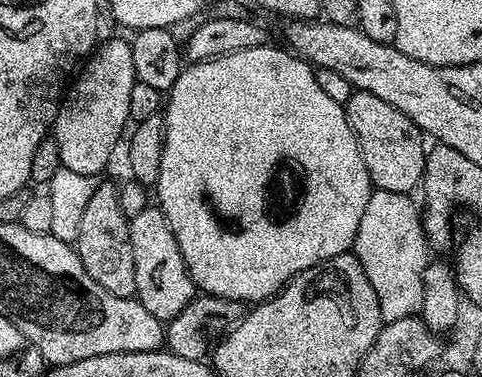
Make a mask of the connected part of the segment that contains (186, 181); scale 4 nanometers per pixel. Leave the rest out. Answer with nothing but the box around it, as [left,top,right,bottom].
[157,44,373,304]

